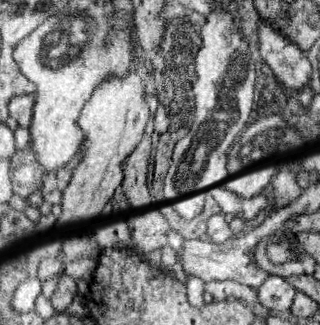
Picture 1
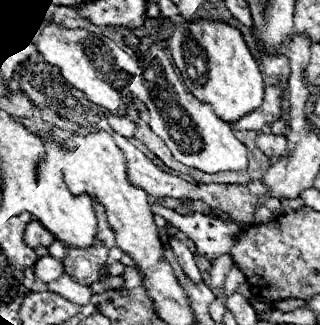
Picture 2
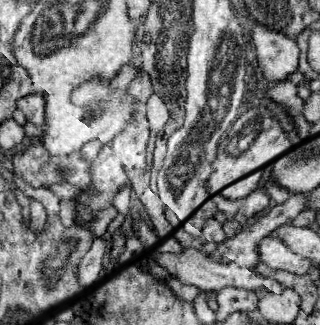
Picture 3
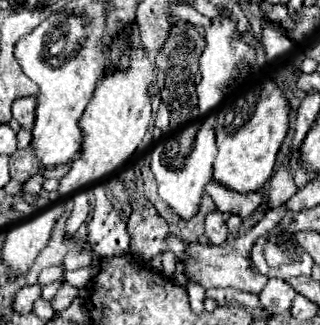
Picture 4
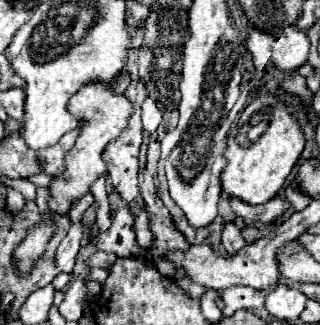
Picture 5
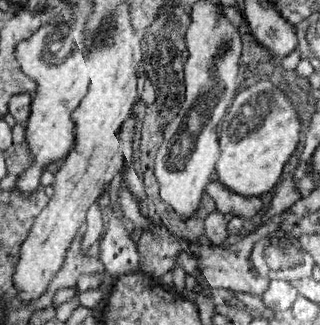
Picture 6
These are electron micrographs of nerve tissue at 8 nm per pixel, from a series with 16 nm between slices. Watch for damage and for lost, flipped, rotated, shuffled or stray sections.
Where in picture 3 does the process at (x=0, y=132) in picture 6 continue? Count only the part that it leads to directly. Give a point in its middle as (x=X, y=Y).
(x=11, y=133)

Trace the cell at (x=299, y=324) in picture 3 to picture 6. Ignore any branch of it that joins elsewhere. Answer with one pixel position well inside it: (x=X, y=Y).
(x=306, y=311)

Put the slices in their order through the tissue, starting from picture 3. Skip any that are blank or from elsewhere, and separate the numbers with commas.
3, 5, 2, 1, 4, 6

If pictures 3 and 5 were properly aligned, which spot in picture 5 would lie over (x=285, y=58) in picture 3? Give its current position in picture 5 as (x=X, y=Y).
(x=296, y=51)

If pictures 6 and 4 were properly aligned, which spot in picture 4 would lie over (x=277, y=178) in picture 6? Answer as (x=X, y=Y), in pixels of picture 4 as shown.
(x=271, y=170)

